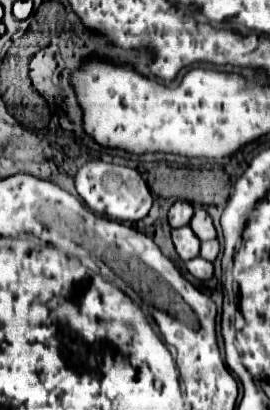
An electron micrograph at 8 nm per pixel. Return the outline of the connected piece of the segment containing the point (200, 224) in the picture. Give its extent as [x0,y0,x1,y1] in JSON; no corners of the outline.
[189,208,215,240]

